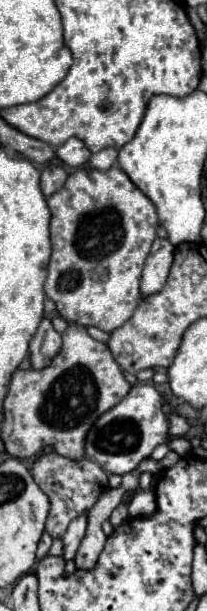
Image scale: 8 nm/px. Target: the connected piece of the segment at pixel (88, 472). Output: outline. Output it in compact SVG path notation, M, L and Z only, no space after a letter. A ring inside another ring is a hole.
M54 452L42 454L36 458L36 462L32 466L32 476L34 476L34 482L40 486L40 490L50 500L46 532L52 538L62 538L68 524L76 516L86 514L96 504L96 498L100 498L100 494L104 490L108 490L108 474L102 470L100 464L96 464L94 460L90 460L86 456L80 460L72 460L72 458L54 454Z

